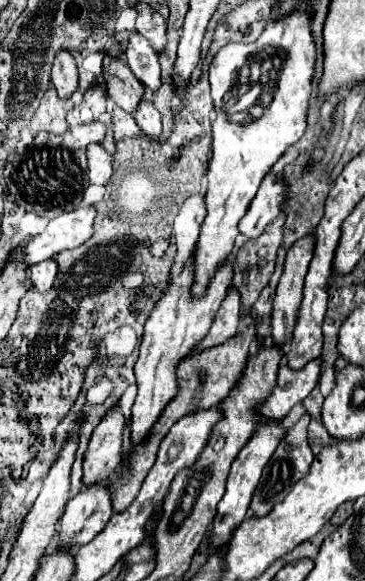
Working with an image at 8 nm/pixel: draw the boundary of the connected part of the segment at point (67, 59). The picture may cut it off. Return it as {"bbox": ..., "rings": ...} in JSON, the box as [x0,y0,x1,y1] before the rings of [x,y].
{"bbox":[52,50,78,98],"rings":[[[64,50],[52,64],[52,84],[60,98],[70,98],[78,90],[78,70],[74,58]]]}

